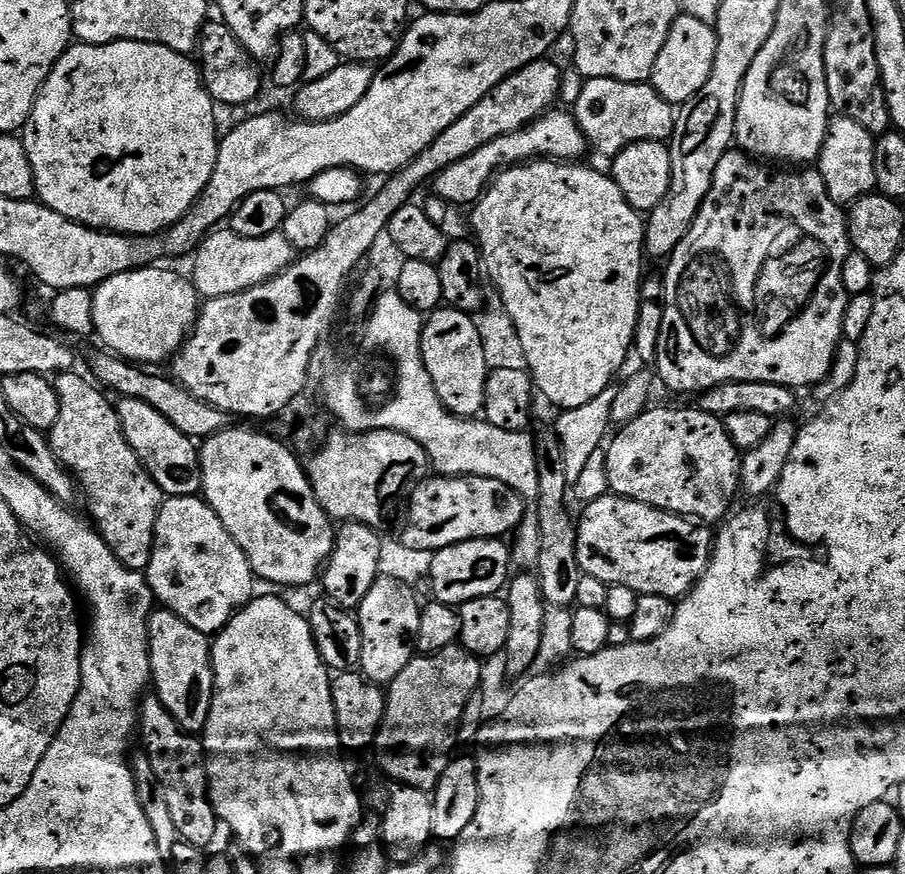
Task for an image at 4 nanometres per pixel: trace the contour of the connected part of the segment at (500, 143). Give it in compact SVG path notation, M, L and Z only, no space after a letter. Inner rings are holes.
M549 110L543 116L530 121L524 128L517 132L508 133L505 136L494 138L482 146L481 149L474 150L466 158L446 166L434 178L435 195L445 200L450 206L456 204L475 205L480 199L485 188L488 187L494 174L499 173L505 166L515 166L525 162L531 162L541 158L558 160L561 162L576 162L585 151L589 151L590 145L582 130L578 126L575 115L571 111L556 112Z

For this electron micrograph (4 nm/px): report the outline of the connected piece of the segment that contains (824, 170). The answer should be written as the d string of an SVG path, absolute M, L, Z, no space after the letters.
M836 114L829 119L826 142L822 142L820 151L818 171L835 204L851 206L863 196L873 195L877 191L874 174L875 149L876 137L866 130L866 126L858 126L854 118Z

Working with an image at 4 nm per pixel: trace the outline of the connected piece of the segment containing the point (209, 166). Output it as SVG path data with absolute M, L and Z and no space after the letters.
M115 40L109 44L73 43L58 58L46 82L40 87L32 112L28 116L28 123L22 129L26 154L34 170L39 203L62 214L67 220L101 232L118 232L126 236L154 236L157 232L165 232L191 210L214 172L220 146L215 110L216 104L206 90L197 61L191 55L175 52L161 44L137 40Z

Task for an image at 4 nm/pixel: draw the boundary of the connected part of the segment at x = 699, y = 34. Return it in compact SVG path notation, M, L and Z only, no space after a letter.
M677 16L674 26L670 26L670 34L662 46L662 54L654 62L651 85L656 93L673 106L683 106L688 100L706 86L706 78L710 78L710 70L714 70L714 54L718 50L716 29L706 22L698 22L698 18Z

